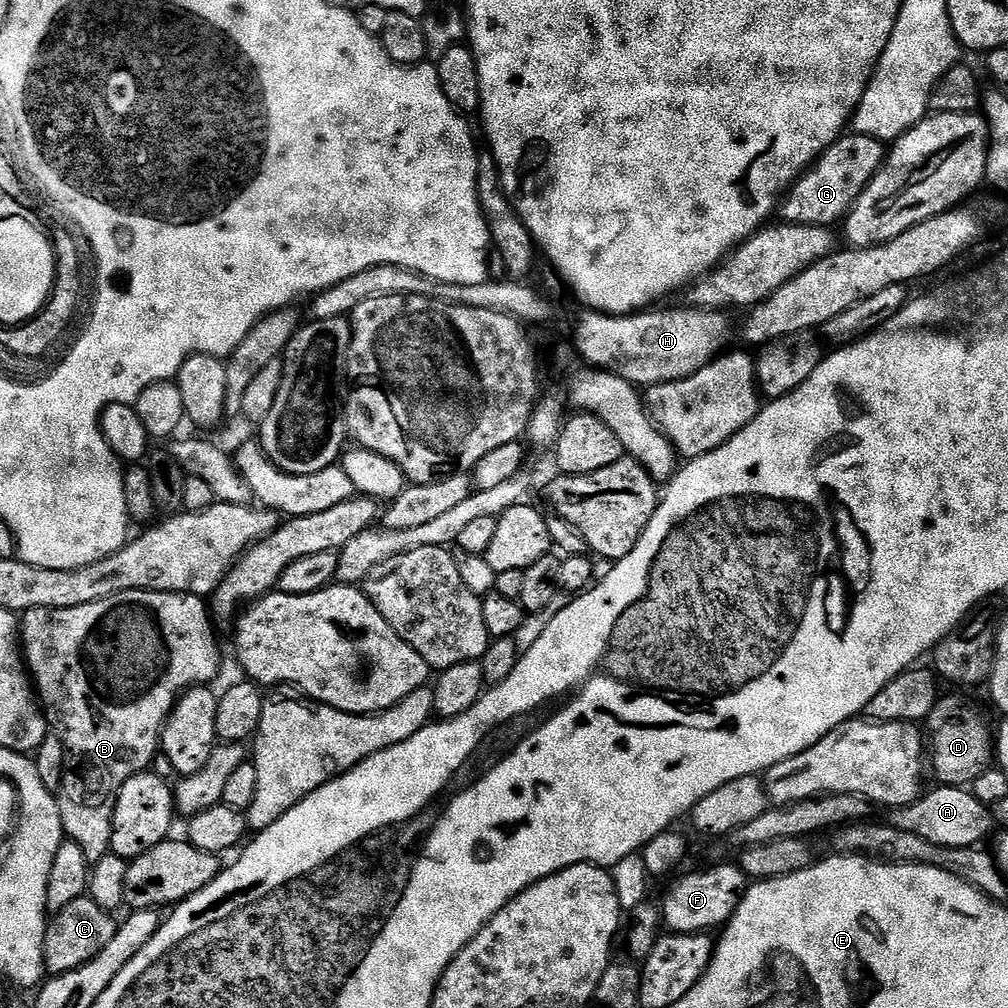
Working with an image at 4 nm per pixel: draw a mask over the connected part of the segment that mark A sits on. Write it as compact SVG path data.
M939 785L928 791L912 805L889 809L884 816L885 823L894 829L918 834L932 845L970 846L979 845L995 829L991 809L980 802L973 793L962 786Z

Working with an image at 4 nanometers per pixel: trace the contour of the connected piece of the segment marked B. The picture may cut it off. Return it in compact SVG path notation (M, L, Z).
M130 590L119 592L113 596L102 598L98 602L86 602L86 606L70 606L69 608L31 608L23 613L18 635L22 641L22 655L26 667L34 681L42 711L50 725L51 731L64 743L68 762L64 765L64 777L58 789L60 817L67 839L78 842L79 848L86 854L89 865L94 865L112 852L112 827L114 826L114 810L118 802L118 794L122 786L137 772L151 769L152 760L161 751L160 734L172 707L180 698L180 693L201 686L211 685L212 679L220 672L220 648L216 645L216 636L212 633L210 608L199 596L190 596L187 592L143 592Z

